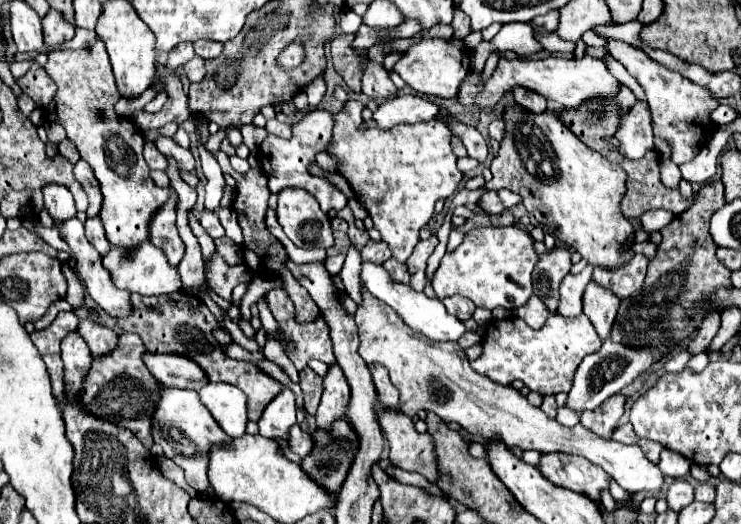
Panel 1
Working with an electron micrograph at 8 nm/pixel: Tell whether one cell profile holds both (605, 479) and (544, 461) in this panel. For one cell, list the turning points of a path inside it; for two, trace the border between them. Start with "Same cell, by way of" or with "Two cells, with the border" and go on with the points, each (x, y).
Same cell, by way of (559, 480)

